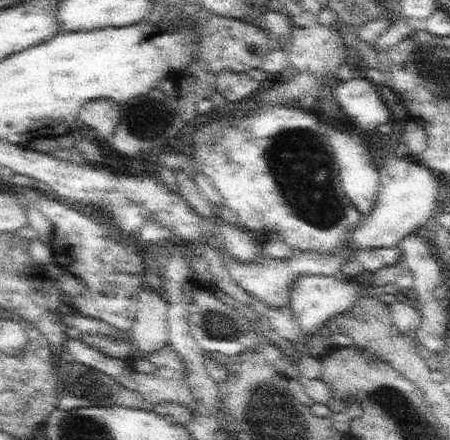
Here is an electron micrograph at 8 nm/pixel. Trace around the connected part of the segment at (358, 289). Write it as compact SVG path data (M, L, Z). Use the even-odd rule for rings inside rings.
M305 275L301 277L292 287L289 305L293 310L302 333L304 335L315 335L327 320L337 314L348 312L362 297L366 297L366 287L352 283L343 276L315 276Z

